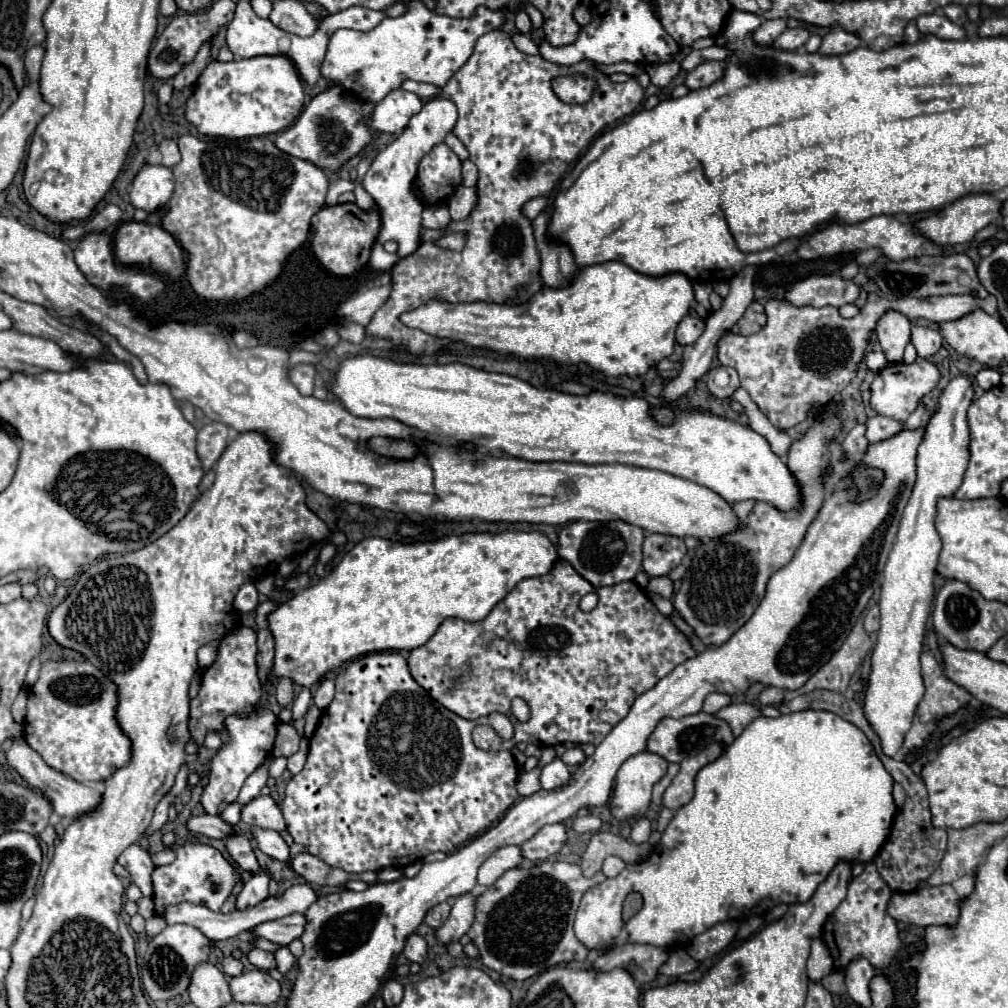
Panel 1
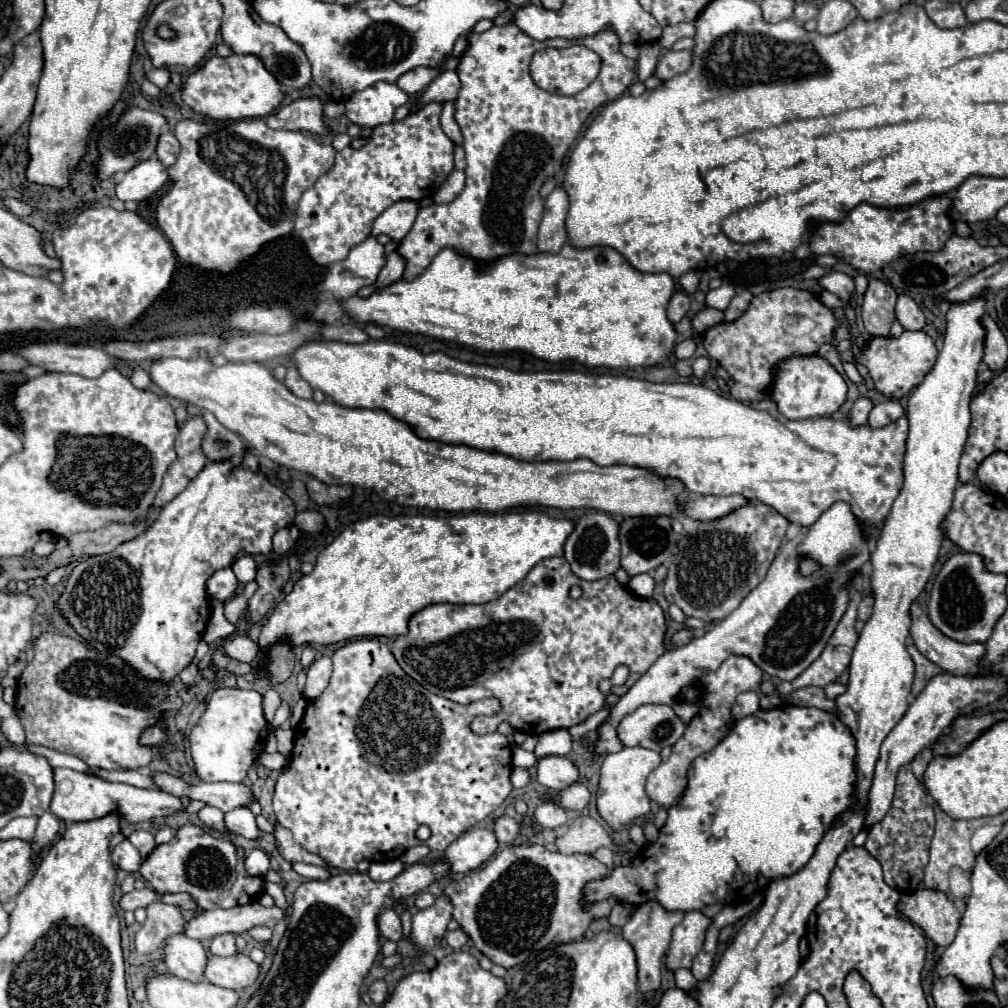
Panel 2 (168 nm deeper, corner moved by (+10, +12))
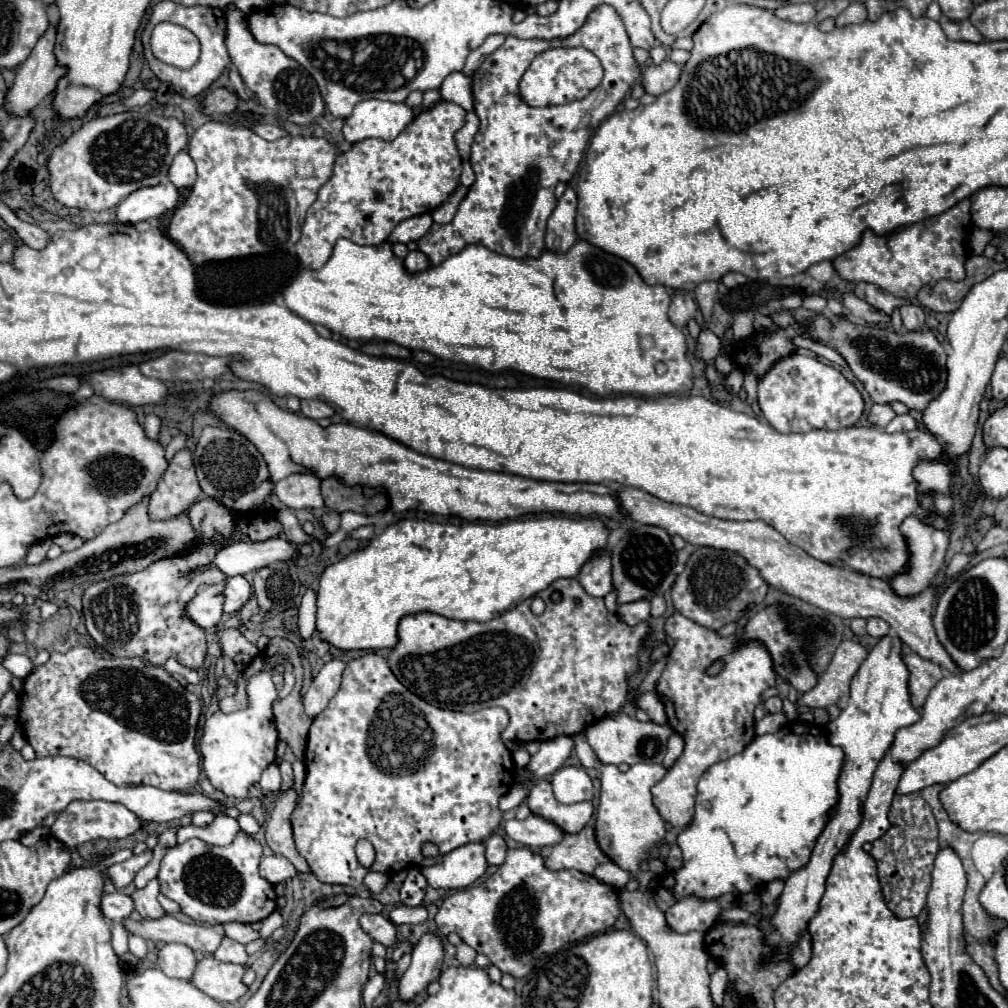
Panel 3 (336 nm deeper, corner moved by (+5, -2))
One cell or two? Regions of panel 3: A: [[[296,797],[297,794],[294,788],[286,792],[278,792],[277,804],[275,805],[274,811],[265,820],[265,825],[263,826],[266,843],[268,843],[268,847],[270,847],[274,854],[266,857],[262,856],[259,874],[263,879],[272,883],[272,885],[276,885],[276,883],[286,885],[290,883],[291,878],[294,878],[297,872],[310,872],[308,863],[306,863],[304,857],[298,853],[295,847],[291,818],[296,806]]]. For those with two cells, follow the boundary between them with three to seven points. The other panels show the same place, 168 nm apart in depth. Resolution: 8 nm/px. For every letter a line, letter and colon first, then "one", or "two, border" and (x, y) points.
A: two, border (274, 854), (279, 854), (286, 858), (297, 871)

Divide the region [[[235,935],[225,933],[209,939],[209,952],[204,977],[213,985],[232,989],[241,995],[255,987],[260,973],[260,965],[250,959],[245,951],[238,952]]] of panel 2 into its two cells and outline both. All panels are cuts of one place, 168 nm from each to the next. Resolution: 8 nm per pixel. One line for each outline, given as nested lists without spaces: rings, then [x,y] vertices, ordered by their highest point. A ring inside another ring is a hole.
[[[232,933],[216,935],[209,939],[208,944],[211,943],[211,947],[207,945],[207,950],[209,954],[213,954],[215,956],[231,957],[238,953],[235,941],[235,935]]]
[[[245,951],[238,952],[231,957],[209,954],[204,977],[213,985],[232,989],[243,995],[255,987],[260,975],[259,966]]]

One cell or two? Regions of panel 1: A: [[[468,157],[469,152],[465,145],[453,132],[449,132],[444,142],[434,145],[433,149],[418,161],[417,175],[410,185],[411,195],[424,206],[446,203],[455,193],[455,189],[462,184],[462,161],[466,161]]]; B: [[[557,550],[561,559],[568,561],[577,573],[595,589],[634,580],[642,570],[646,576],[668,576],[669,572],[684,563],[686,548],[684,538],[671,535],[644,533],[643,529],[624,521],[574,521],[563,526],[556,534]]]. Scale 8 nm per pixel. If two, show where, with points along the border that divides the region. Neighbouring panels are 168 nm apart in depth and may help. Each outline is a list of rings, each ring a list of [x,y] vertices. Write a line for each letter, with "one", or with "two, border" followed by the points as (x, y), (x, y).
A: two, border (444, 141), (452, 151), (461, 161)
B: two, border (645, 533), (641, 541), (642, 569)

